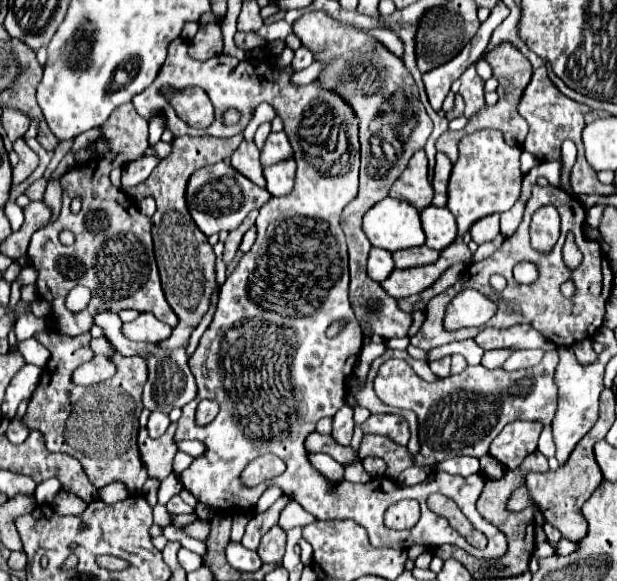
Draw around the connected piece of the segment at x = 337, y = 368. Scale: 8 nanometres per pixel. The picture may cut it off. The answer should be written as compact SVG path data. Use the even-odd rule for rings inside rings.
M176 39L176 41L172 41L172 45L170 45L170 47L168 47L168 61L164 61L164 65L162 65L162 69L160 69L160 73L158 73L158 77L156 77L156 81L154 81L154 83L152 83L152 85L150 85L150 87L148 87L148 89L146 89L146 91L144 91L144 93L140 93L140 95L136 95L136 97L134 97L134 99L132 99L132 103L134 103L134 107L136 107L136 111L138 111L138 113L140 113L140 115L142 115L142 117L146 117L146 119L150 119L150 115L152 115L152 113L158 113L158 111L162 111L162 113L164 113L164 115L166 115L166 119L168 119L168 129L170 129L170 131L172 131L172 133L174 133L174 137L180 137L180 135L198 135L198 137L202 137L202 135L214 135L214 137L232 137L232 135L236 135L236 133L240 133L240 131L242 131L242 129L244 129L244 127L246 127L246 125L248 125L248 121L250 121L250 109L256 109L256 105L258 105L258 103L260 103L260 101L266 101L266 103L270 103L270 105L272 105L272 107L274 107L274 109L276 109L276 113L278 113L278 115L280 115L280 117L282 117L282 121L284 121L284 131L286 131L286 135L288 135L288 141L290 141L290 145L292 145L292 149L294 149L294 161L296 161L296 165L298 165L298 169L296 169L296 179L294 179L294 189L292 189L292 191L290 191L290 193L288 193L288 195L286 195L286 197L272 197L272 199L270 199L270 201L268 201L268 203L266 203L266 205L264 205L264 207L262 207L262 209L260 209L260 215L258 215L258 219L256 219L256 243L254 243L254 245L252 245L252 249L250 249L250 251L248 251L248 253L246 253L246 255L244 255L244 257L242 257L242 259L240 259L240 261L238 261L238 265L236 265L236 269L234 269L234 271L232 271L232 275L228 275L228 279L226 279L226 283L224 283L224 285L222 285L222 291L220 291L220 301L218 301L218 311L216 311L216 317L214 317L214 321L212 321L212 325L210 325L210 327L208 327L208 331L206 331L206 333L204 333L204 335L202 335L202 339L200 339L200 345L198 345L198 349L196 349L196 353L194 353L194 355L192 355L192 357L190 357L190 369L192 369L192 373L194 373L194 377L196 377L196 383L198 383L198 395L196 395L196 399L194 399L194 401L192 401L192 403L188 403L188 405L186 405L186 407L182 407L182 417L180 417L180 421L178 421L178 431L176 431L176 435L174 435L174 439L176 439L176 441L184 441L184 439L198 439L198 441L202 441L202 443L204 443L204 445L206 445L206 447L208 447L208 451L206 451L206 453L204 453L204 455L200 455L200 457L196 457L196 459L194 459L194 463L192 463L192 465L190 465L190 467L188 467L188 469L186 469L186 471L182 471L182 473L180 473L180 481L182 481L182 485L184 485L184 489L188 489L188 491L190 491L190 493L192 493L192 495L194 495L194 497L196 497L196 499L198 499L198 501L200 501L200 503L206 503L206 505L210 505L210 507L212 507L212 509L218 509L218 511L228 511L228 509L230 509L230 507L232 507L232 505L234 505L234 503L236 503L236 499L238 499L238 497L242 497L242 489L246 489L246 487L244 487L244 485L242 485L242 481L240 481L240 473L242 473L242 471L244 471L244 469L246 469L246 465L248 465L248 463L250 463L250 461L252 461L252 459L256 459L256 457L258 457L258 455L264 455L264 453L274 453L274 455L278 455L278 457L280 457L280 459L282 459L282 461L284 461L284 463L286 463L286 471L284 471L284 473L282 473L282 475L278 475L278 477L274 477L274 479L272 479L272 481L268 481L268 483L274 483L274 485L280 485L280 487L282 487L282 491L284 491L284 493L286 493L286 495L292 495L292 497L294 497L294 501L296 501L296 503L300 503L300 505L302 505L302 507L304 507L304 509L306 509L306 511L310 511L310 513L312 513L312 515L316 515L316 517L318 517L318 519L352 519L352 521L358 521L358 525L362 525L362 527L364 527L364 529L368 529L368 537L370 537L370 543L372 543L372 545L374 545L374 547L394 547L394 549L408 549L408 547L412 547L412 545L414 545L414 543L418 543L418 545L422 545L422 547L440 547L440 545L444 545L444 543L452 543L452 545L458 545L458 547L462 547L462 549L466 549L466 551L468 551L468 553L470 553L470 555L474 555L474 557L478 557L478 559L494 559L494 557L502 557L502 555L504 555L504 553L506 553L506 535L504 535L504 533L502 533L502 531L500 531L500 529L498 529L498 527L494 527L494 525L492 525L492 523L488 523L488 521L484 521L484 519L482 519L482 517L480 517L480 513L478 513L478 511L476 511L476 501L478 501L478 497L480 497L480 493L482 493L482 487L484 487L484 477L480 477L480 475L470 475L470 477L458 477L458 475L450 475L450 473L446 473L446 471L440 471L440 469L436 469L436 471L432 471L432 473L430 473L430 475L428 475L428 477L426 477L426 481L422 481L422 483L418 483L418 485L414 485L414 487L398 487L398 485L396 485L396 483L394 483L394 481L392 481L392 479L388 479L388 477L376 477L376 479L372 479L372 481L370 481L370 483L366 483L366 485L360 485L360 483L348 483L348 481L344 481L344 483L342 483L342 485L340 485L340 487L338 487L338 491L336 491L336 493L332 493L332 491L330 491L330 487L328 487L328 481L326 481L326 479L324 479L324 477L322 477L322 475L320 475L320 473L318 473L318 471L316 471L316 469L314 469L314 467L312 467L312 465L310 465L310 463L308 463L308 453L306 453L306 449L304 449L304 437L306 437L306 435L308 435L308 433L312 433L312 431L314 431L314 425L316 425L316 421L318 421L318 419L322 419L322 417L334 417L334 413L336 413L336 411L338 411L338 409L340 409L340 407L342 407L342 405L344 405L344 397L346 397L346 379L348 379L348 377L350 377L350 375L352 375L352 371L354 371L354 365L356 365L356 361L358 361L358 357L360 357L360 351L362 351L362 329L360 329L360 323L358 323L358 321L356 321L356 317L354 317L354 313L352 313L352 307L350 307L350 301L348 301L348 283L350 283L350 277L348 277L348 253L346 253L346 239L344 239L344 233L342 233L342 229L340 229L340 213L342 213L342 209L344 209L344 205L348 205L348 203L350 203L350 201L352 201L352 199L354 199L354 197L356 197L356 193L358 193L358 167L360 167L360 147L358 147L358 137L356 137L356 135L358 135L358 119L356 119L356 117L354 117L354 113L352 113L352 109L350 109L350 107L348 107L348 105L346 105L346 103L344 103L344 101L342 101L342 99L340 99L340 97L338 97L338 95L336 95L336 93L332 93L332 91L328 91L328 89L320 89L320 87L318 87L318 85L316 85L316 83L310 83L310 85L306 85L306 87L292 87L292 85L290 85L290 75L292 75L292 67L286 67L286 69L274 69L274 67L270 67L270 63L266 63L266 61L250 61L250 63L252 63L252 65L250 65L250 63L248 63L248 59L244 59L244 61L238 61L238 59L234 59L234 57L228 57L228 55L216 55L216 57L212 57L212 59L208 59L208 61L192 61L192 59L190 59L190 57L188 57L188 51L186 51L186 49L188 49L188 45L186 45L186 41L184 41L184 39ZM186 87L200 87L200 89L204 89L204 91L206 91L206 93L208 93L208 97L210 97L210 101L212 101L212 105L214 105L214 111L216 111L216 119L214 119L214 123L212 123L212 125L210 125L210 127L208 127L208 129L194 129L194 127L190 127L190 125L186 125L186 123L184 123L184 121L182 121L182 119L180 119L180 117L178 117L178 115L176 115L176 111L174 111L174 109L172 109L172 105L170 105L170 103L168 103L168 101L166 101L166 99L164 99L164 97L160 97L160 91L162 91L162 89L174 89L174 91L180 91L180 89L186 89ZM228 109L236 109L236 111L238 111L238 113L242 113L242 119L240 119L240 121L238 121L238 123L234 123L234 125L226 125L226 123L224 123L224 113L226 113L226 111L228 111ZM338 135L344 135L344 137L346 137L346 145L344 145L344 143L342 143L342 147L340 147L340 143L336 143L336 145L334 145L334 137L338 137ZM332 145L334 145L334 147L336 147L336 151L330 151L330 149L328 149L328 147L332 147ZM340 319L348 319L348 327L346 327L346 331L342 331L342 333L340 333L340 335L338 335L338 337L334 337L334 339L330 339L330 337L326 337L326 329L328 329L328 327L330 327L330 323L332 323L332 321L340 321ZM200 399L216 399L216 401L218 401L218 403L220 403L220 413L218 413L218 417L216 417L216 419L214 419L214 421L212 421L212 423L208 423L208 425L204 425L204 427L200 427L200 425L196 425L196 423L192 423L192 421L194 421L194 413L196 413L196 407L198 407L198 403L200 403ZM430 493L442 493L442 495L446 495L446 497L450 497L450 499L452 499L452 501L454 501L454 503L456 503L456 505L458 505L458 507L460 507L460 511L462 511L462 513L464 513L464 515L466 515L466 517L468 517L468 521L470 521L470 523L472 523L472 525L474 525L474 527L476 527L476 529L478 529L478 531L482 531L482 533L484 533L484 535L486 535L486 537L488 537L488 551L480 551L480 549L474 549L474 547L472 547L472 545L470 545L470 543L466 543L466 539L464 539L464 537L462 537L462 535L460 535L460 533L456 533L456 531L454 531L454 529L452 529L452 527L450 527L450 525L448 525L448 521L446 521L446 519L444 519L444 517L438 517L438 515L434 515L434 513L432 513L432 511L430 511L430 509L428 509L428 507L426 507L426 497L428 497L428 495L430 495ZM400 499L416 499L416 501L418 501L418 503L420 503L420 507L422 507L422 517L420 517L420 521L418 521L418 523L416 523L416 525L414 525L414 527L412 527L412 529L404 529L404 531L394 531L394 529L388 529L388 527L386 527L386 525L384 525L384 511L386 511L386 507L388 507L388 505L394 505L394 503L396 503L396 501L400 501Z

